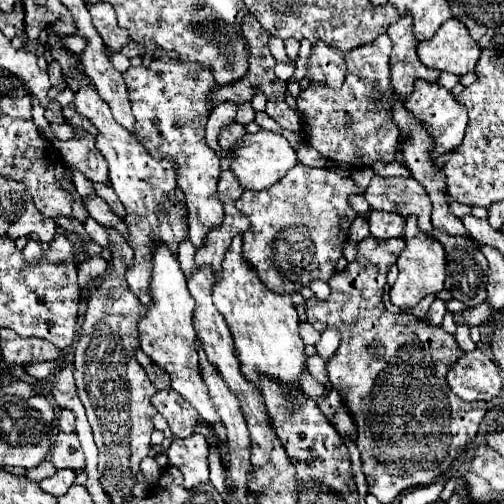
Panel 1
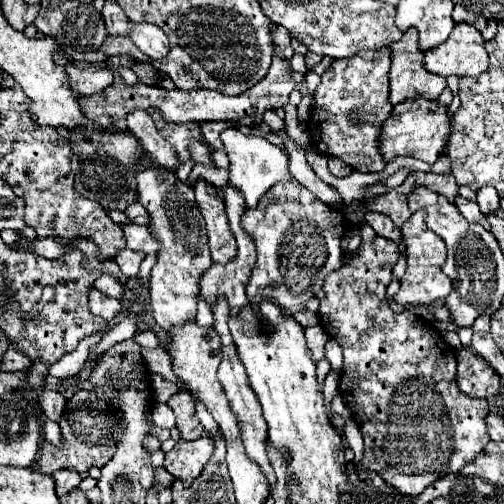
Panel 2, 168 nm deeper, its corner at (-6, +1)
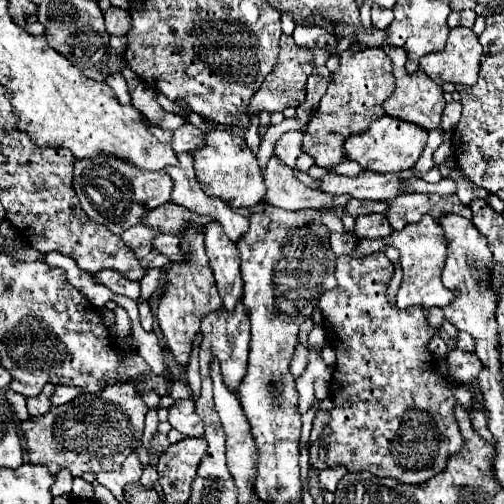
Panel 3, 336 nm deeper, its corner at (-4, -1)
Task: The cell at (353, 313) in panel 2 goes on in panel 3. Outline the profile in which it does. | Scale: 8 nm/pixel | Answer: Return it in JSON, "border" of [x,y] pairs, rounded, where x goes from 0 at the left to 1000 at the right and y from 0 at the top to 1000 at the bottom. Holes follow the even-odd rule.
{"border":[[[746,500],[722,512],[675,508],[667,524],[671,567],[647,575],[631,599],[643,631],[643,659],[651,683],[663,687],[667,726],[655,754],[655,794],[663,810],[655,813],[655,833],[635,861],[635,885],[651,889],[647,921],[655,929],[683,921],[690,937],[738,937],[746,944],[778,944],[806,960],[837,960],[881,933],[885,913],[913,893],[921,869],[909,853],[897,810],[917,798],[925,813],[937,810],[937,782],[929,770],[909,766],[909,774],[889,774],[881,754],[865,742],[853,698],[845,694],[849,675],[861,667],[861,651],[849,643],[849,611],[821,607],[794,615],[770,599],[766,571],[778,556],[782,524],[762,500]]]}

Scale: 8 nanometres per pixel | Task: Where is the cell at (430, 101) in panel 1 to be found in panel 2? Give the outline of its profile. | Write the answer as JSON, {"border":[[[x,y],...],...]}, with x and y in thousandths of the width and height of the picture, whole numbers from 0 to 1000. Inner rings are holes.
{"border":[[[841,190],[802,198],[782,210],[774,242],[766,242],[766,254],[758,254],[758,310],[766,310],[766,321],[774,321],[782,310],[817,310],[861,325],[865,313],[881,302],[885,274],[893,270],[893,262],[897,230],[889,210],[865,198],[849,198]]]}

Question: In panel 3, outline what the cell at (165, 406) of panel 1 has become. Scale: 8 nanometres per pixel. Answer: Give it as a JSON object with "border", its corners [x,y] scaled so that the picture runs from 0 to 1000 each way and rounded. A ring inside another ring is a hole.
{"border":[[[381,790],[349,794],[345,806],[333,817],[337,817],[333,837],[341,841],[345,853],[353,853],[353,857],[361,857],[365,865],[377,865],[377,869],[405,861],[405,841],[397,837],[397,825],[385,813]]]}

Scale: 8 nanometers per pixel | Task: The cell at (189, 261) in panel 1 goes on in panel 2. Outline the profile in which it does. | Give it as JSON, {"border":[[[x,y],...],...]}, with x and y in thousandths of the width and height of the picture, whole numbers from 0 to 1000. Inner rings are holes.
{"border":[[[393,583],[389,641],[397,647],[423,649],[423,623],[401,583]]]}

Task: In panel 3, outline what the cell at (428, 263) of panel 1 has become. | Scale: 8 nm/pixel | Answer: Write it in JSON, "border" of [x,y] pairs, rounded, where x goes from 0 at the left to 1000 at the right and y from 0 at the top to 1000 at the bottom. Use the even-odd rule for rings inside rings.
{"border":[[[841,429],[825,444],[802,448],[794,460],[778,460],[770,472],[754,472],[758,496],[770,488],[790,492],[794,500],[794,524],[802,536],[794,575],[786,583],[786,607],[790,611],[813,611],[813,607],[889,607],[897,595],[897,575],[889,575],[877,563],[877,532],[885,516],[885,480],[877,472],[877,452],[869,440],[861,440],[857,429]]]}

